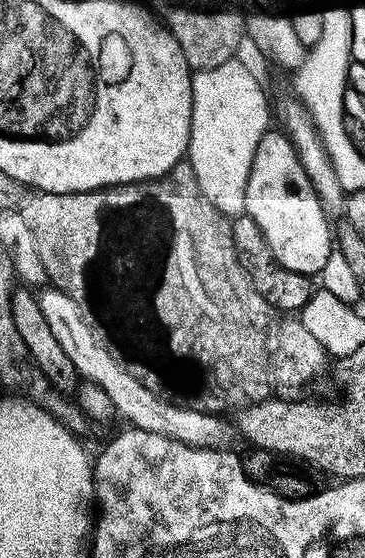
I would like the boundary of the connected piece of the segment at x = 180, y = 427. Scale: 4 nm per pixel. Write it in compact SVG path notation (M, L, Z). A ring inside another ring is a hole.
M48 287L38 294L38 301L51 332L70 358L80 378L93 381L99 385L114 403L116 412L122 415L134 427L145 429L147 432L167 436L179 440L183 444L199 448L213 448L215 450L228 450L239 439L238 428L223 419L220 414L206 411L182 408L172 403L168 398L159 396L147 383L139 382L117 365L107 347L98 340L89 323L84 321L80 307L68 294L56 287Z

